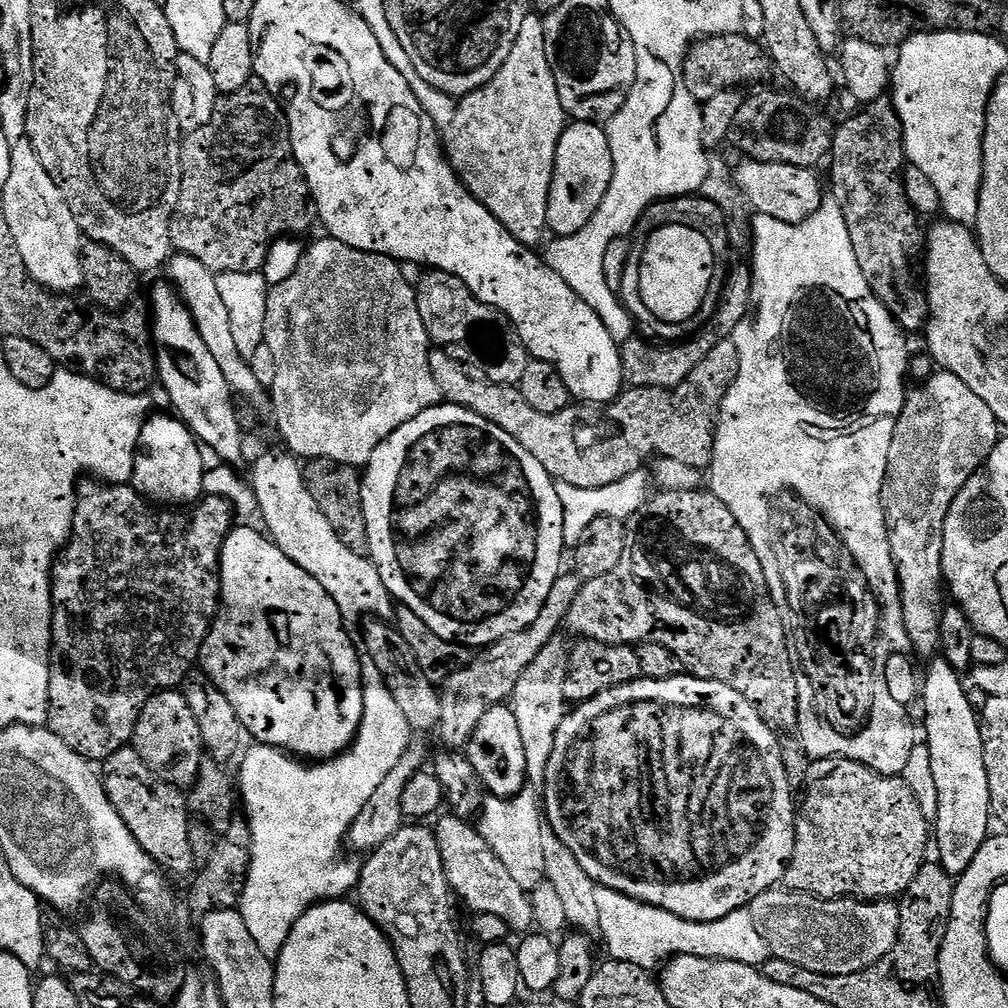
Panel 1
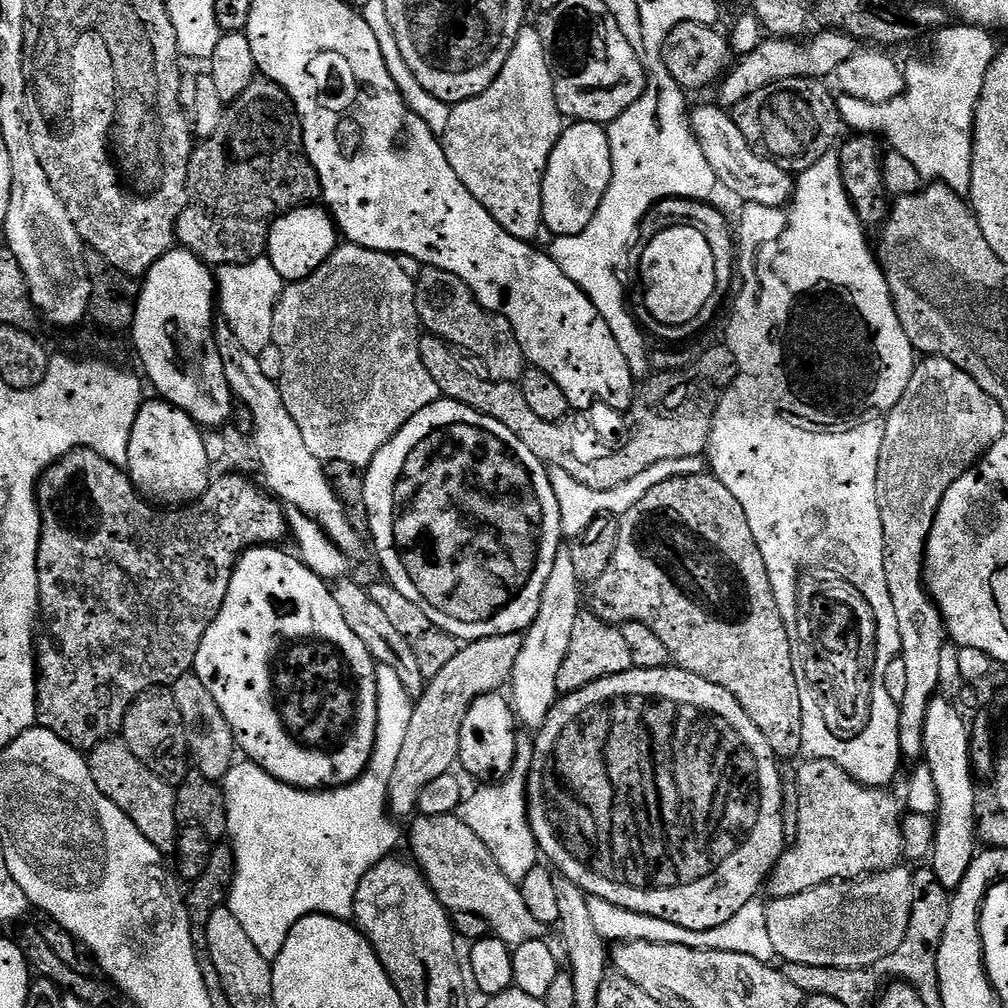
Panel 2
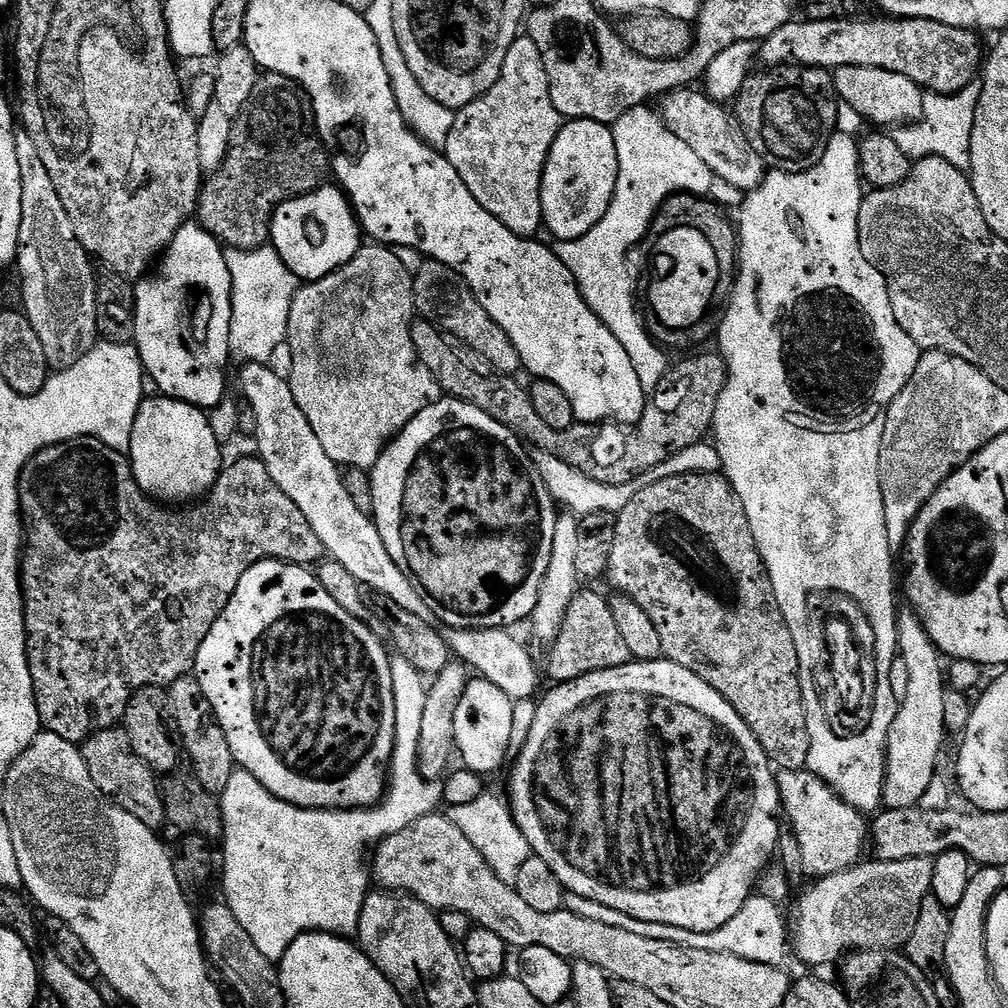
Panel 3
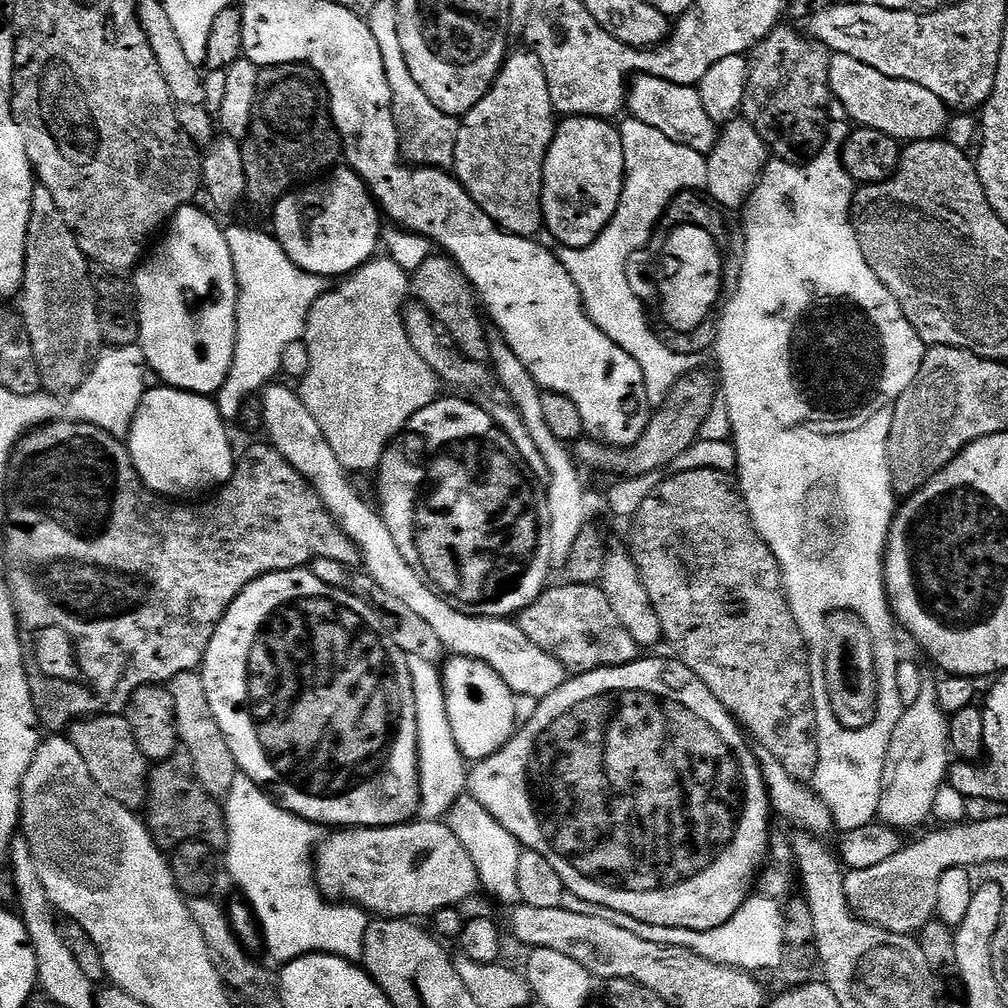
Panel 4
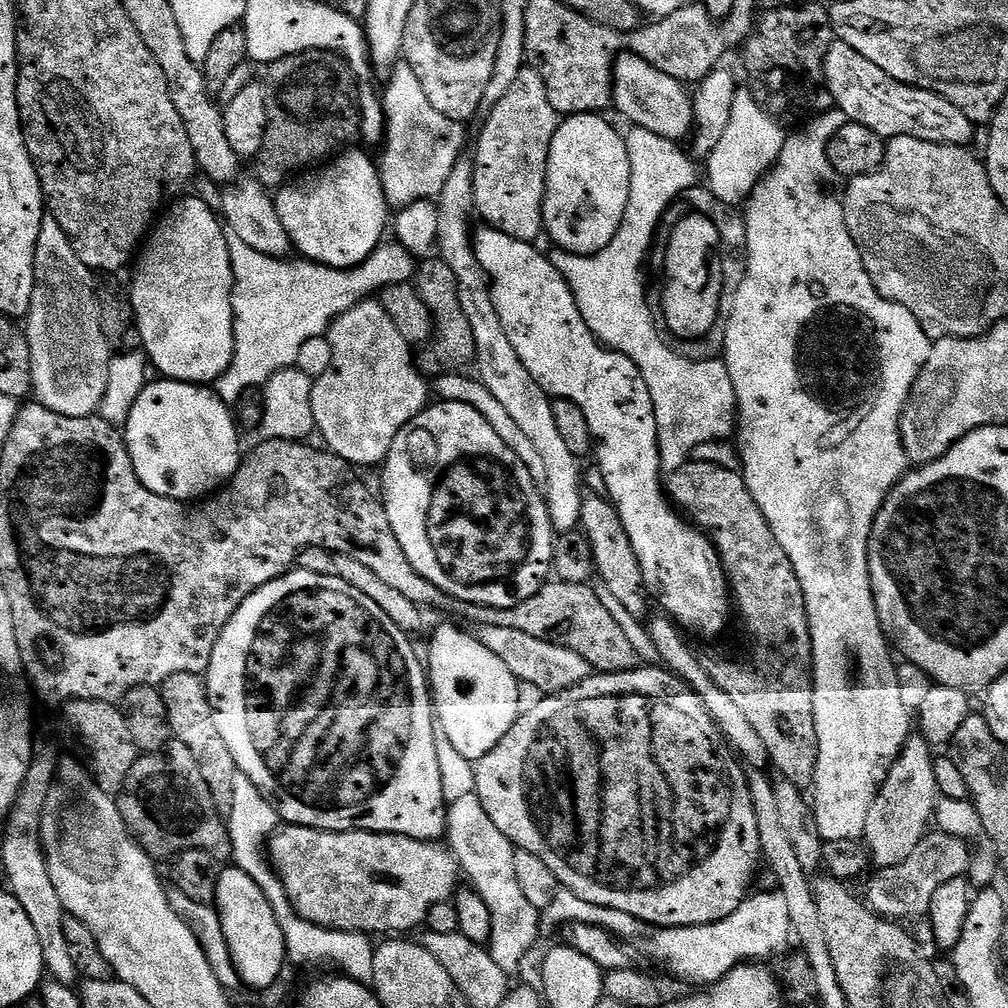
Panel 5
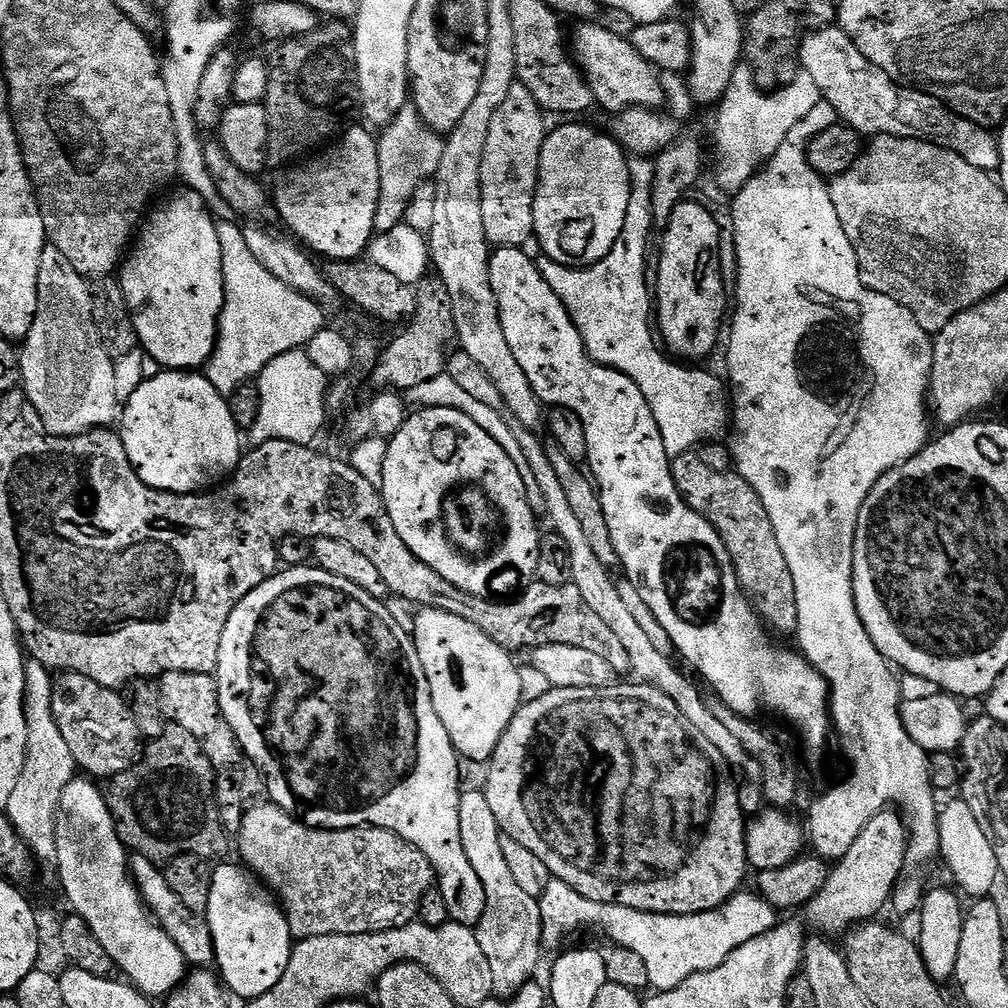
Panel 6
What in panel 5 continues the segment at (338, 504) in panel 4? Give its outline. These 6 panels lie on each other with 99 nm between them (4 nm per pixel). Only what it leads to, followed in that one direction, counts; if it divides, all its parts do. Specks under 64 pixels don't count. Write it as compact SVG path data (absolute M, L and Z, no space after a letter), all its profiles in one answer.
M481 625L478 638L492 654L496 654L505 662L517 681L538 686L545 694L564 692L568 688L573 688L576 684L588 680L594 672L586 658L582 658L574 650L548 643L544 639L533 638L515 627Z

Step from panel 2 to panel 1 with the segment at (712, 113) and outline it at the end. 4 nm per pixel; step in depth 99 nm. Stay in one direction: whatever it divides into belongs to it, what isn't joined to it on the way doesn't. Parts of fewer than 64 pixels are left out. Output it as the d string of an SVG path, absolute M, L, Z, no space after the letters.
M747 158L741 161L736 168L736 184L748 199L753 213L778 218L778 222L800 224L820 208L820 180L813 169L789 164L760 164Z

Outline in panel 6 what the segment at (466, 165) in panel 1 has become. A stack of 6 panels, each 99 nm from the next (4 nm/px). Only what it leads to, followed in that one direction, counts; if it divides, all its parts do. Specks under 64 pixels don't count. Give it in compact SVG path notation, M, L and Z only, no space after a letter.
M519 82L509 87L506 98L492 116L490 130L486 134L484 153L480 163L480 201L482 202L482 226L489 245L496 248L524 248L527 240L534 236L534 198L536 181L540 179L540 151L544 137L548 135L549 125L544 125L546 113L540 104Z

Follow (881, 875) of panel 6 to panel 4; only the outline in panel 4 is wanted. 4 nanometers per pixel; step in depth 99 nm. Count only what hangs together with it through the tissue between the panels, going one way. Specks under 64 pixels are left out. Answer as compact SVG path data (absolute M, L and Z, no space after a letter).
M924 682L918 698L907 705L894 726L894 738L890 738L890 750L886 754L886 766L882 778L882 798L878 813L879 823L889 828L905 830L929 823L934 794L945 787L950 767L948 742L949 717L940 708L935 683Z

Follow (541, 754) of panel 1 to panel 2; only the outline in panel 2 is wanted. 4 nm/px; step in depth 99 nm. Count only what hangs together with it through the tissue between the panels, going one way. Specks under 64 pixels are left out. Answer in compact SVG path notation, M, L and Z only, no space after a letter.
M562 546L554 558L554 570L550 570L550 578L546 580L536 620L523 633L522 654L518 654L518 662L512 671L510 703L517 721L525 729L539 730L543 727L558 699L558 670L562 670L566 650L570 650L570 637L574 634L574 622L582 611L580 591L582 585L574 570L571 547Z

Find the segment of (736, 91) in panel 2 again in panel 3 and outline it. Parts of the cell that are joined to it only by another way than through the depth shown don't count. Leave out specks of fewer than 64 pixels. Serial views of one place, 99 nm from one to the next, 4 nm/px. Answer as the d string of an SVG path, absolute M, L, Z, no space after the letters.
M907 18L860 19L793 19L786 26L782 26L782 30L774 30L774 34L770 34L770 38L762 41L758 48L759 63L764 63L761 65L768 68L797 64L806 68L827 68L829 70L835 70L842 66L870 66L894 74L903 74L906 78L914 81L915 84L919 84L921 89L941 96L955 96L966 85L973 83L981 71L982 52L980 56L979 40L981 37L971 28L946 26L937 20L909 20Z

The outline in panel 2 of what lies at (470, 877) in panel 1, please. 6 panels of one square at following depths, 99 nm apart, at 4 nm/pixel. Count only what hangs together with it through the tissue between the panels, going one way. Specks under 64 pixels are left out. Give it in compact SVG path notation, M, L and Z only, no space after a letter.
M456 814L450 816L417 815L411 821L411 823L413 822L413 857L411 856L411 859L428 879L428 884L434 890L436 897L443 902L449 913L465 912L486 918L489 929L499 940L506 942L509 946L545 939L546 926L542 922L538 922L538 918L534 918L534 914L530 914L526 902L522 902L522 894L518 885L510 882L510 878L506 878L506 874L502 874L502 870L494 862L490 850L486 850L482 838L478 838L478 834L474 834L471 823L467 819L459 820L458 817L459 815Z

